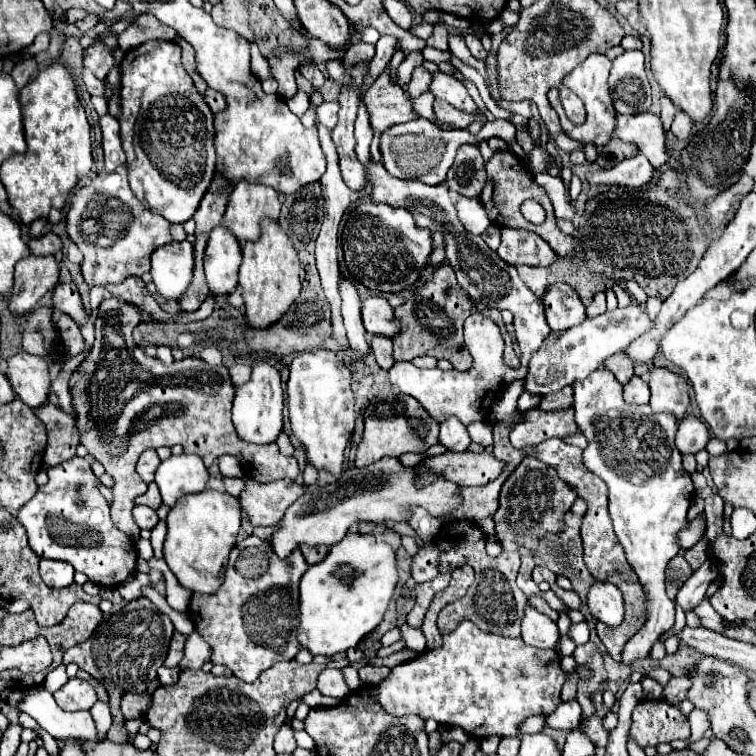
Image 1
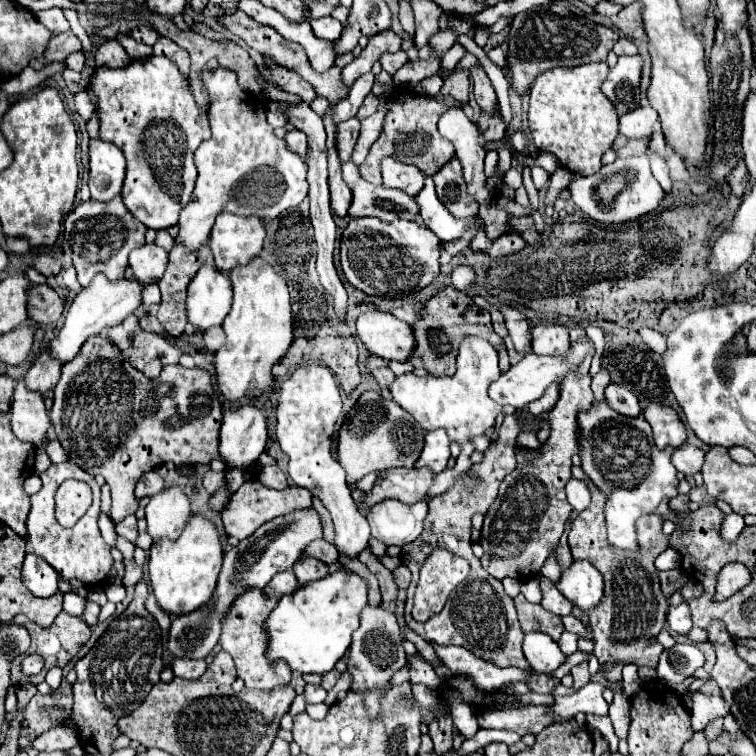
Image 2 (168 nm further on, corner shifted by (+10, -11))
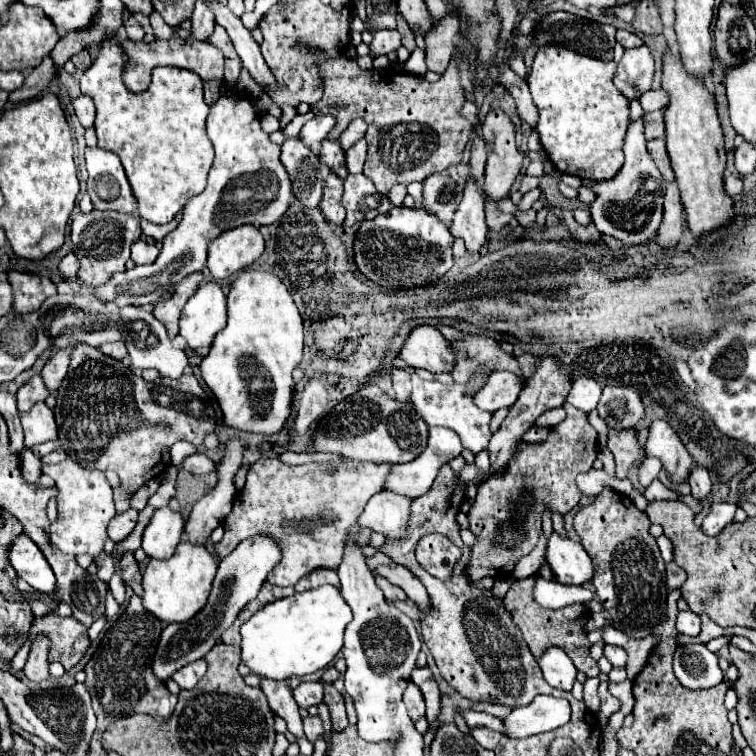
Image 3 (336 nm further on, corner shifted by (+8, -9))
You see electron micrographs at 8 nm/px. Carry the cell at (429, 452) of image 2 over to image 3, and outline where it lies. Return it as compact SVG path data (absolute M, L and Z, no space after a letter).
M442 426L430 428L430 438L428 438L426 450L416 460L408 462L408 464L394 464L384 480L384 490L406 496L406 498L418 498L418 496L426 494L426 490L430 490L440 466L448 464L450 460L454 460L460 454L462 454L462 444L460 444L460 438L454 430L442 428Z

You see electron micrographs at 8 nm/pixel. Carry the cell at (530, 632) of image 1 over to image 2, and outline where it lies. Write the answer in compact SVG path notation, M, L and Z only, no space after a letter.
M528 632L524 634L524 656L532 670L536 672L552 672L560 664L564 664L564 654L558 644L544 632Z

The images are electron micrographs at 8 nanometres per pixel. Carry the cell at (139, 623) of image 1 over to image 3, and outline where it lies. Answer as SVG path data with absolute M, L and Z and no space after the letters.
M132 596L124 614L106 630L98 650L94 652L92 660L86 664L86 686L92 694L92 708L98 718L98 728L94 738L98 740L100 734L106 730L114 718L132 716L132 714L150 714L158 720L168 720L176 706L176 696L154 678L150 670L150 660L154 656L154 648L158 644L162 626L158 618L146 614L140 596Z

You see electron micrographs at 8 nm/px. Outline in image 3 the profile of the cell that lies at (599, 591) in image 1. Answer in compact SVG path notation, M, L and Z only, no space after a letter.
M556 532L548 538L546 560L560 584L584 586L594 576L594 566L584 546L570 538L562 538Z

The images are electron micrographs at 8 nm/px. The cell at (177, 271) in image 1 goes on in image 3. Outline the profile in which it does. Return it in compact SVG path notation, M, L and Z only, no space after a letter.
M136 240L130 248L132 248L134 264L152 264L158 258L158 248L144 240Z

